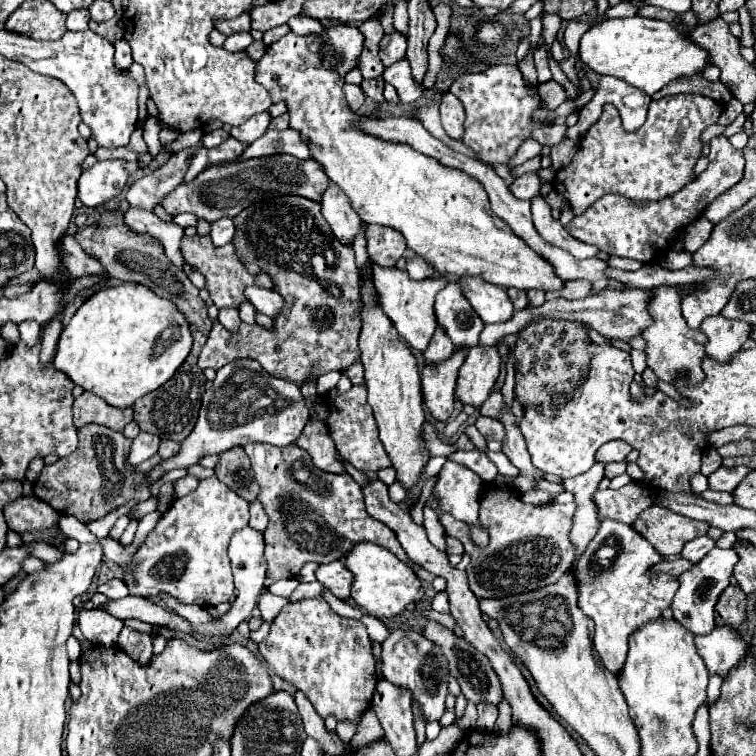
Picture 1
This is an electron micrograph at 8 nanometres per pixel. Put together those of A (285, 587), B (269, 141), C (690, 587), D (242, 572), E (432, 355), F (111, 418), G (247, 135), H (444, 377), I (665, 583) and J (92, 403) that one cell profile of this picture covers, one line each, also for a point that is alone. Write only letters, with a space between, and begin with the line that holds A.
A
B
C
D
E
F J
G
H
I

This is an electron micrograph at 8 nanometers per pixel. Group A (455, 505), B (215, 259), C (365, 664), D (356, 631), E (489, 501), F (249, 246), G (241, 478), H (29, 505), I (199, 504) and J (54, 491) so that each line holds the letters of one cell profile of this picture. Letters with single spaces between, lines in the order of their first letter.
A
B
C D
E
F
G
H
I
J

